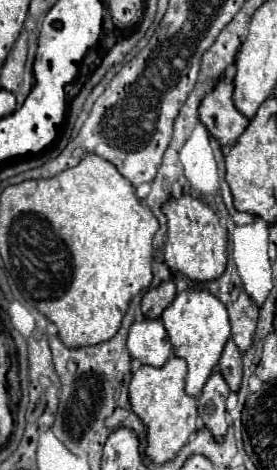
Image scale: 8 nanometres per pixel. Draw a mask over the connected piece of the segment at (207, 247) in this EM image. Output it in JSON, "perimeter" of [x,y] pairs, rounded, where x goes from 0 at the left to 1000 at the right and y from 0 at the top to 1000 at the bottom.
{"perimeter":[[[653,415],[646,423],[610,423],[588,436],[603,457],[603,513],[588,530],[588,551],[617,577],[646,577],[697,598],[769,598],[805,585],[819,568],[819,487],[791,474],[783,453],[718,423]]]}

